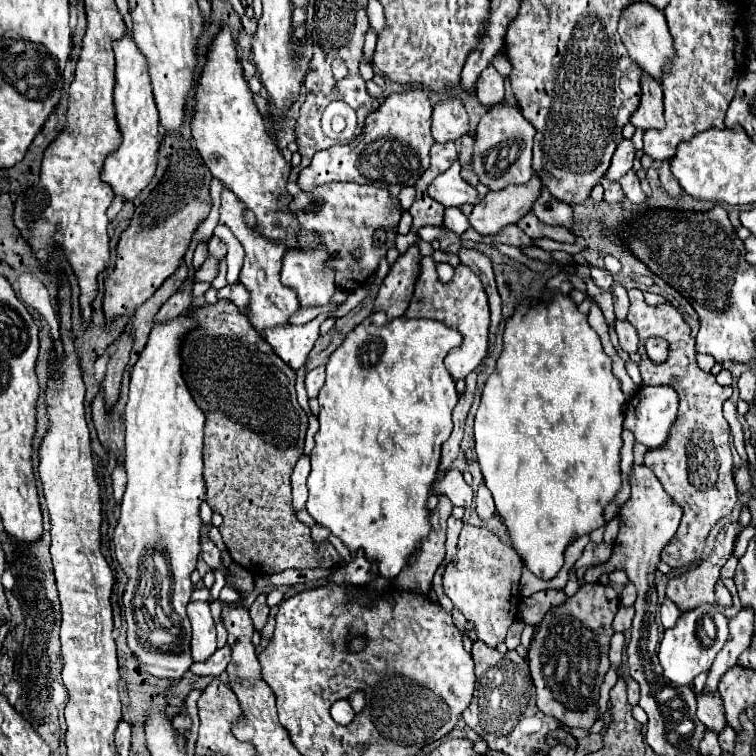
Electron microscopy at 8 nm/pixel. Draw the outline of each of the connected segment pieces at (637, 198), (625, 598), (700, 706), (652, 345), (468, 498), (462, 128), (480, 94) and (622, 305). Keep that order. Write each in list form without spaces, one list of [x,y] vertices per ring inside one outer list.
[[[629,171],[619,183],[621,183],[623,191],[625,191],[625,197],[627,197],[631,203],[635,203],[635,205],[645,203],[647,197],[645,197],[645,193],[641,191],[641,185],[639,185],[639,179],[637,179],[635,171]]]
[[[631,583],[625,585],[623,591],[621,591],[621,595],[619,595],[619,603],[621,603],[623,607],[631,607],[631,605],[635,603],[635,599],[637,599],[637,591],[635,591],[635,587],[633,587]]]
[[[701,693],[697,695],[697,717],[705,723],[705,727],[713,733],[721,733],[727,727],[723,701],[719,693]]]
[[[652,337],[645,342],[645,349],[648,357],[655,363],[662,363],[667,359],[667,343],[663,338]]]
[[[451,469],[447,471],[445,477],[441,477],[437,481],[437,485],[433,485],[433,491],[435,493],[443,493],[449,497],[449,501],[457,507],[471,507],[473,503],[473,489],[465,483],[461,471],[457,469]]]
[[[449,99],[433,109],[433,139],[437,143],[457,141],[469,131],[469,119],[459,99]]]
[[[489,65],[481,75],[476,85],[476,96],[483,105],[492,108],[505,101],[505,89],[503,89],[503,77],[495,71],[493,65]]]
[[[613,283],[611,291],[613,291],[613,301],[615,301],[615,315],[619,319],[627,319],[627,313],[629,313],[627,289],[623,285],[619,285],[619,283]]]

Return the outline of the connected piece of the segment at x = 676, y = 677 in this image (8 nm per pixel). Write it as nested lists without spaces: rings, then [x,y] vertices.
[[[701,605],[701,609],[693,609],[683,613],[673,629],[663,633],[659,643],[659,661],[663,667],[663,675],[675,685],[689,685],[699,673],[709,671],[717,653],[723,649],[727,639],[727,617],[715,605]]]

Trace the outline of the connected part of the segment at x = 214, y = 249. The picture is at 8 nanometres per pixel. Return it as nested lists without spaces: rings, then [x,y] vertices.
[[[213,235],[213,237],[209,239],[209,255],[211,255],[211,257],[217,257],[217,259],[223,259],[225,253],[227,253],[225,243],[223,243],[219,237]]]

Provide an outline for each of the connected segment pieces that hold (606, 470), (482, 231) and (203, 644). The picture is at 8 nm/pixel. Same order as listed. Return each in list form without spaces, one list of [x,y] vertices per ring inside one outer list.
[[[555,293],[555,297],[551,299],[551,305],[545,303],[537,303],[537,305],[521,305],[517,309],[517,313],[507,321],[505,333],[503,333],[503,353],[497,361],[497,369],[495,373],[487,379],[483,395],[481,395],[481,405],[475,413],[475,451],[479,457],[479,467],[481,473],[485,477],[485,485],[491,491],[495,505],[497,505],[497,513],[503,519],[503,525],[509,531],[509,539],[511,539],[511,547],[517,551],[517,555],[521,555],[523,565],[537,575],[539,579],[553,579],[559,569],[565,563],[565,549],[571,545],[571,541],[575,541],[581,535],[587,535],[599,527],[605,525],[605,507],[617,497],[619,489],[621,489],[621,469],[619,469],[619,461],[621,461],[621,447],[623,447],[623,439],[621,439],[621,431],[623,431],[623,419],[625,419],[625,403],[627,397],[623,397],[621,391],[621,381],[613,375],[611,371],[611,359],[607,357],[607,353],[603,351],[601,339],[595,333],[595,329],[589,327],[587,317],[583,313],[577,311],[577,305],[561,293]]]
[[[535,175],[527,185],[515,185],[503,191],[489,191],[487,197],[475,205],[469,215],[469,223],[479,235],[497,235],[511,223],[517,223],[525,213],[529,213],[531,203],[539,197],[541,181]]]
[[[191,601],[187,605],[187,615],[193,627],[193,639],[191,639],[193,661],[205,661],[217,649],[215,621],[209,605],[211,605],[209,601]]]

